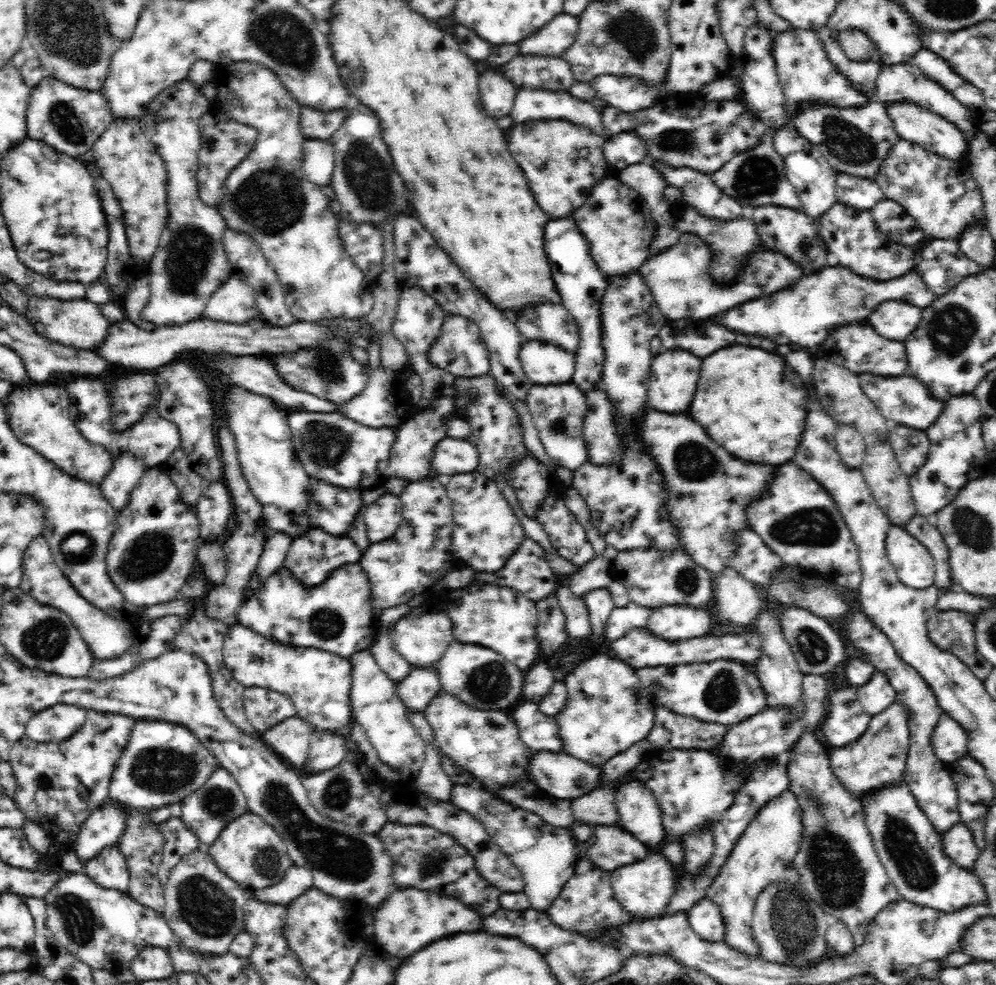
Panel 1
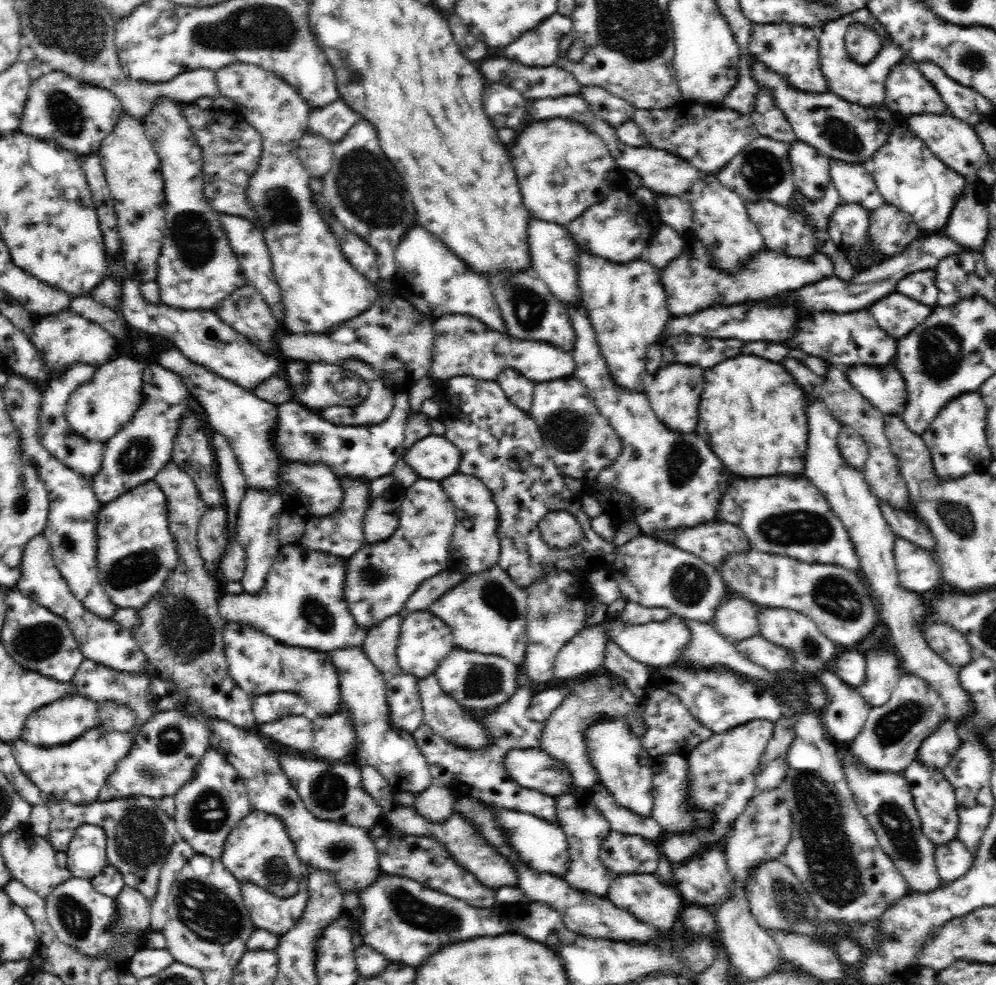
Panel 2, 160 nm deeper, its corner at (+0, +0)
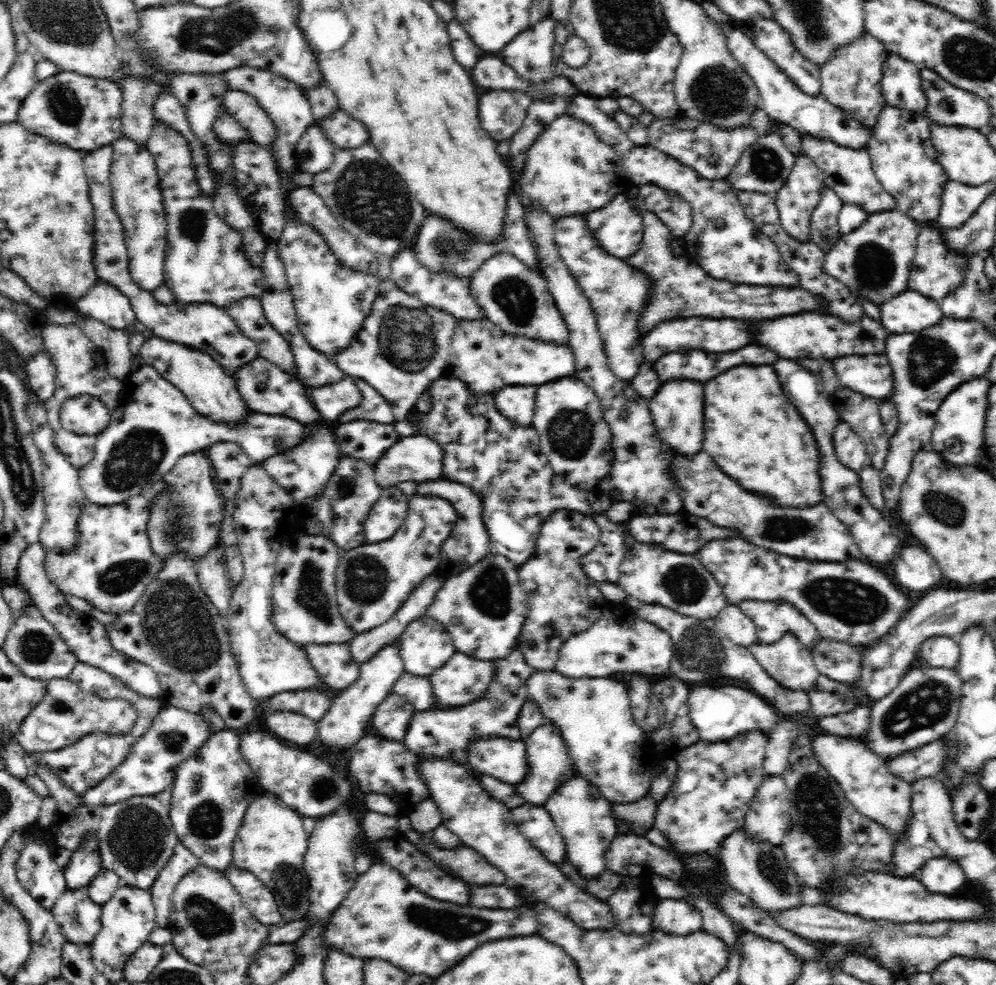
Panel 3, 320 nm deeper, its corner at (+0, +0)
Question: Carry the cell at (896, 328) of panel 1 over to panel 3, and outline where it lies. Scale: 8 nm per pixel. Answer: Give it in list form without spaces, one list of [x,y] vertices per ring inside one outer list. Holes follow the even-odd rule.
[[[906,290],[879,306],[884,328],[890,333],[915,333],[936,326],[943,316],[938,301]]]

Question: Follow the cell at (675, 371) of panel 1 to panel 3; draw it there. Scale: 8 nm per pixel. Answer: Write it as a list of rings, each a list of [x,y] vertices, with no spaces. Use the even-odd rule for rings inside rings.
[[[694,380],[664,383],[649,400],[656,435],[678,456],[692,456],[703,450],[704,386]]]

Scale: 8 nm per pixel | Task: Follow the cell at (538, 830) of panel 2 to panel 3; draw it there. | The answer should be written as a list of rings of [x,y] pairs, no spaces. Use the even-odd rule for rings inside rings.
[[[524,804],[512,809],[511,817],[521,833],[555,865],[567,858],[563,836],[542,804]]]

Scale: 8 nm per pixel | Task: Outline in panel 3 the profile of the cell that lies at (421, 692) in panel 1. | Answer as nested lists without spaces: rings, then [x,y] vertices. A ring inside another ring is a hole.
[[[390,693],[373,713],[367,729],[382,739],[402,741],[414,712],[416,711],[410,702]]]

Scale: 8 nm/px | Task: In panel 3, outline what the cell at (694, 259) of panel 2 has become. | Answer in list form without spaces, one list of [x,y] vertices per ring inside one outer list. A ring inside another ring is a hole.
[[[900,211],[872,213],[857,230],[844,234],[840,242],[826,253],[825,271],[846,286],[858,299],[864,298],[877,306],[882,306],[909,288],[907,282],[917,249],[918,232],[918,222]]]

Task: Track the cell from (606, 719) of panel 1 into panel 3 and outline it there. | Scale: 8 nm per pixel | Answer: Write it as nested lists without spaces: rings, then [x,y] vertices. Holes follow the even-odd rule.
[[[545,723],[540,728],[534,729],[534,732],[524,740],[524,744],[526,745],[526,767],[528,767],[526,777],[522,783],[512,786],[515,786],[517,794],[526,804],[543,804],[563,781],[573,776],[576,768],[568,755],[568,749],[564,745],[560,731],[552,724]]]

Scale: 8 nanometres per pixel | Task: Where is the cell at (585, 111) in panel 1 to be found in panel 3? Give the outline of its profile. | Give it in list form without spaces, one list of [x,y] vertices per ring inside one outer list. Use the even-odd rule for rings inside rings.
[[[586,94],[576,95],[570,103],[569,114],[593,127],[606,144],[612,145],[622,161],[629,179],[636,185],[656,185],[682,196],[693,212],[690,231],[680,238],[682,252],[710,274],[712,278],[727,280],[737,285],[792,288],[799,286],[799,276],[790,270],[789,263],[778,247],[764,235],[742,209],[730,181],[701,178],[693,168],[684,166],[670,155],[652,145],[637,145],[618,126],[618,123],[598,108],[596,98]]]

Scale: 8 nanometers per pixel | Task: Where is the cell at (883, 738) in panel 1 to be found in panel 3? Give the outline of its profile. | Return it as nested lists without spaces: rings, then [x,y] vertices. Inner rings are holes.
[[[914,668],[888,696],[870,703],[869,728],[861,739],[879,757],[892,758],[916,750],[952,732],[960,714],[964,681],[953,668]]]

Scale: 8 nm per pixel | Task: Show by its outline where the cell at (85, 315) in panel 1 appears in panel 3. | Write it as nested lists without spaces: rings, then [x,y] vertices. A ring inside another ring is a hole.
[[[42,350],[37,352],[34,358],[25,364],[25,367],[29,390],[43,404],[55,391],[56,367],[52,363],[52,357],[50,353]]]

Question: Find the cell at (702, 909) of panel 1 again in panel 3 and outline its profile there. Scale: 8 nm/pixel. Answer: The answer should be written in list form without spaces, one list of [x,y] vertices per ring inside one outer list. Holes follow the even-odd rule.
[[[659,898],[652,908],[653,931],[684,936],[702,931],[700,910],[688,901],[676,898]]]

